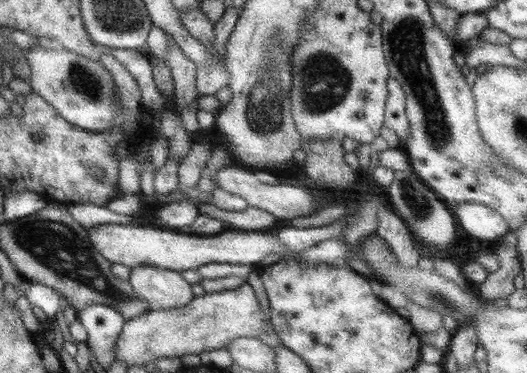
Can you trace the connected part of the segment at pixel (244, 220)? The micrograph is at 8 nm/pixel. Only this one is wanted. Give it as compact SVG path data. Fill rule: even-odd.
M202 201L199 209L201 213L211 218L227 222L234 229L241 231L271 231L280 222L273 213L249 204L244 210L229 211Z

